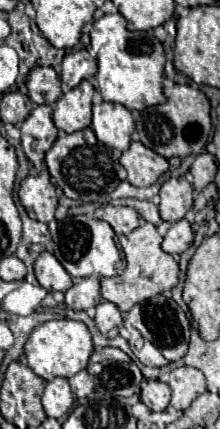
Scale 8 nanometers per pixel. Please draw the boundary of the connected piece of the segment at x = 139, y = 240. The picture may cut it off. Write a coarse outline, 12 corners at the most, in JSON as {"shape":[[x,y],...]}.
{"shape":[[154,224],[120,246],[126,270],[102,278],[102,298],[122,312],[178,284]]}

